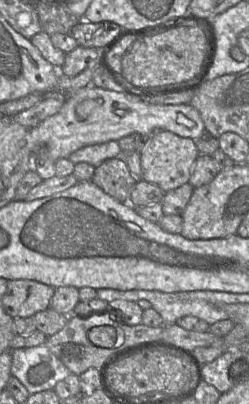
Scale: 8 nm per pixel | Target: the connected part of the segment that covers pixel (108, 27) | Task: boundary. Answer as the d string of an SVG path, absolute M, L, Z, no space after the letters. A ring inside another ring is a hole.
M79 18L79 22L72 28L70 35L79 46L101 49L120 32L121 27L113 22L103 21L99 23L87 22L85 18Z

